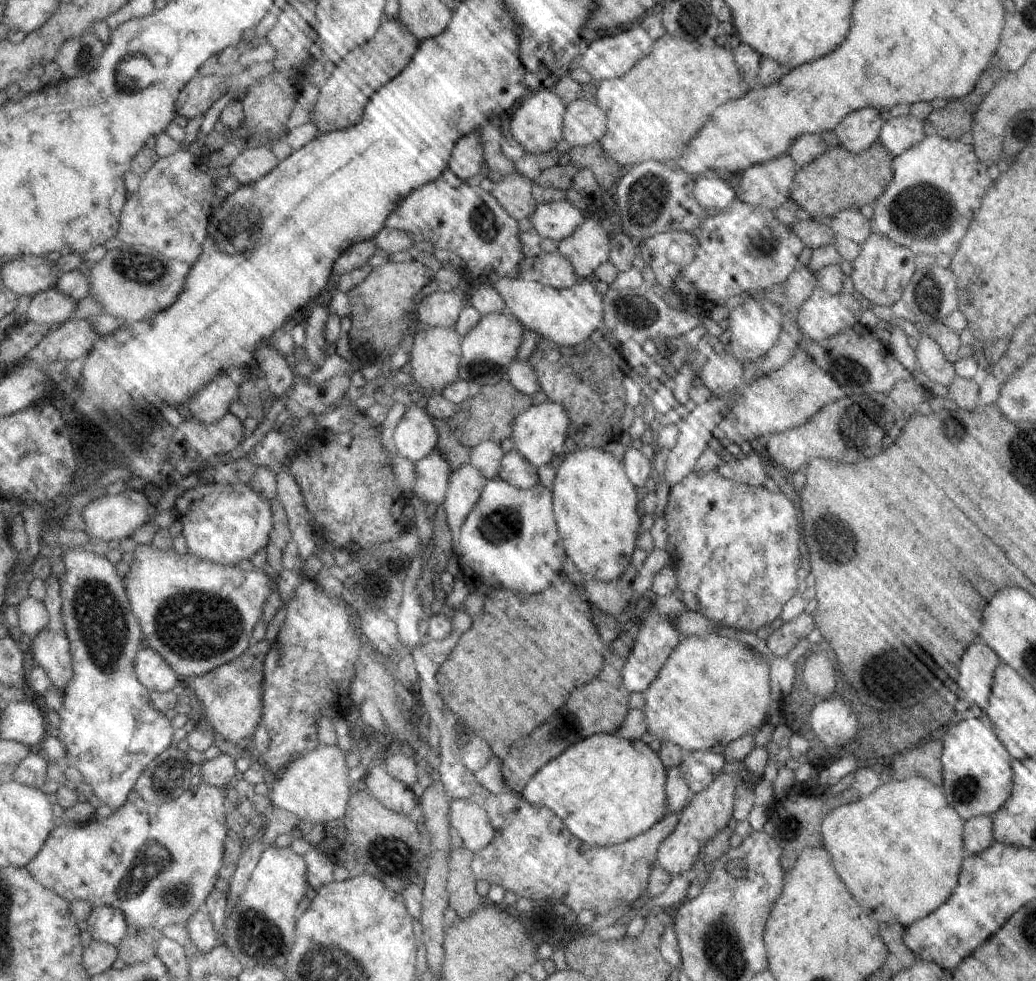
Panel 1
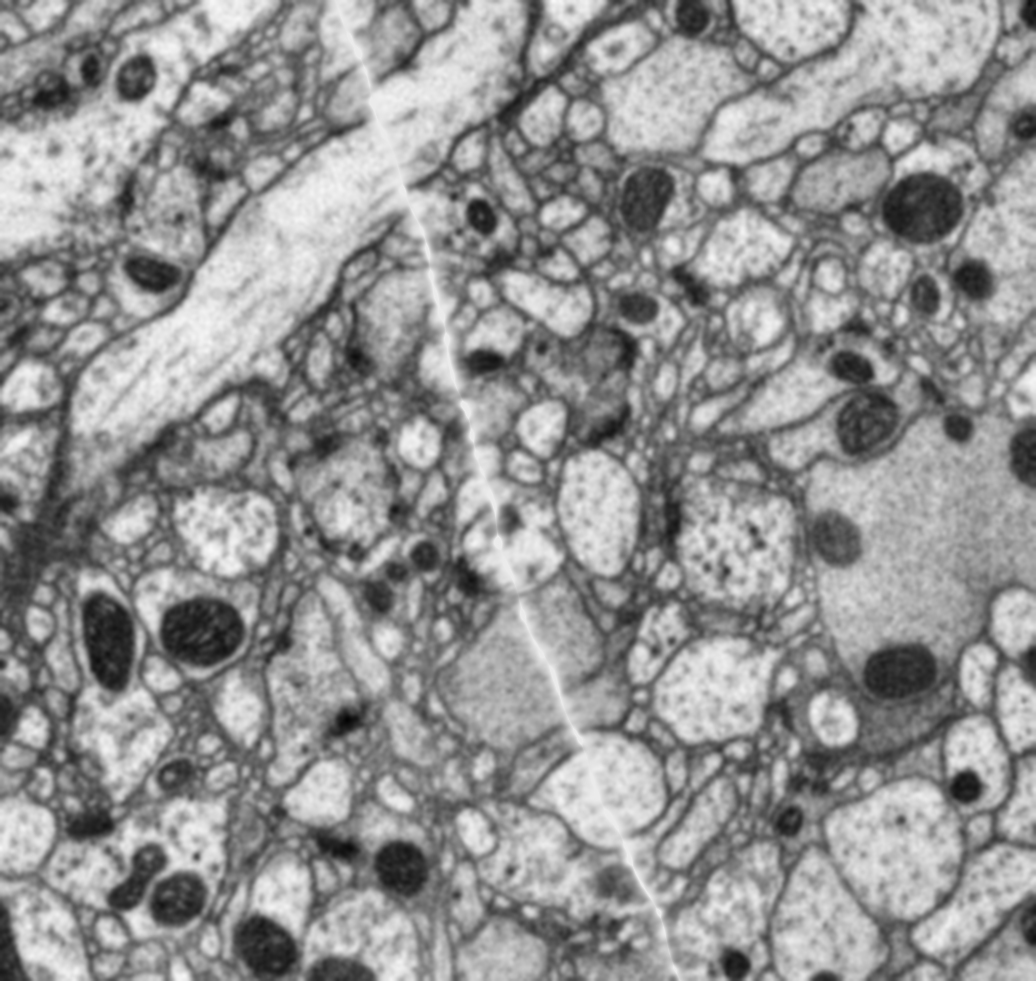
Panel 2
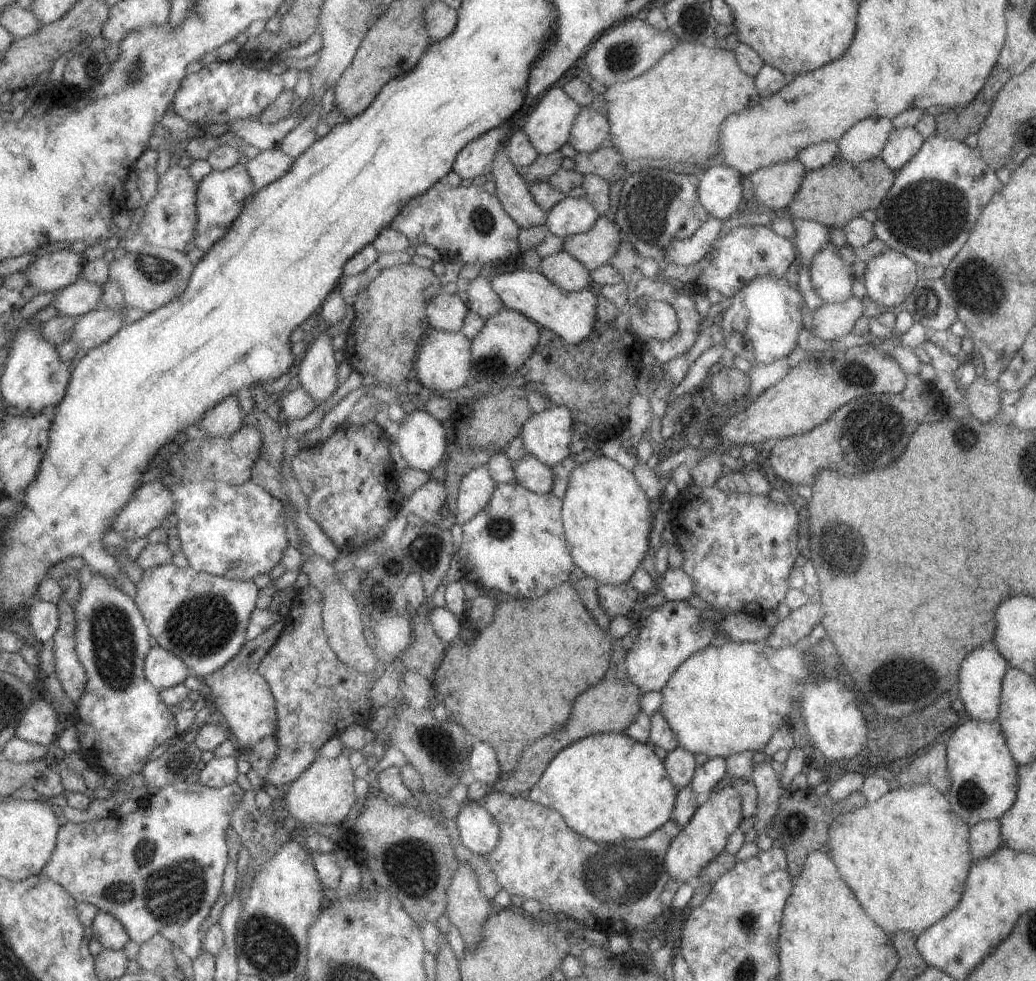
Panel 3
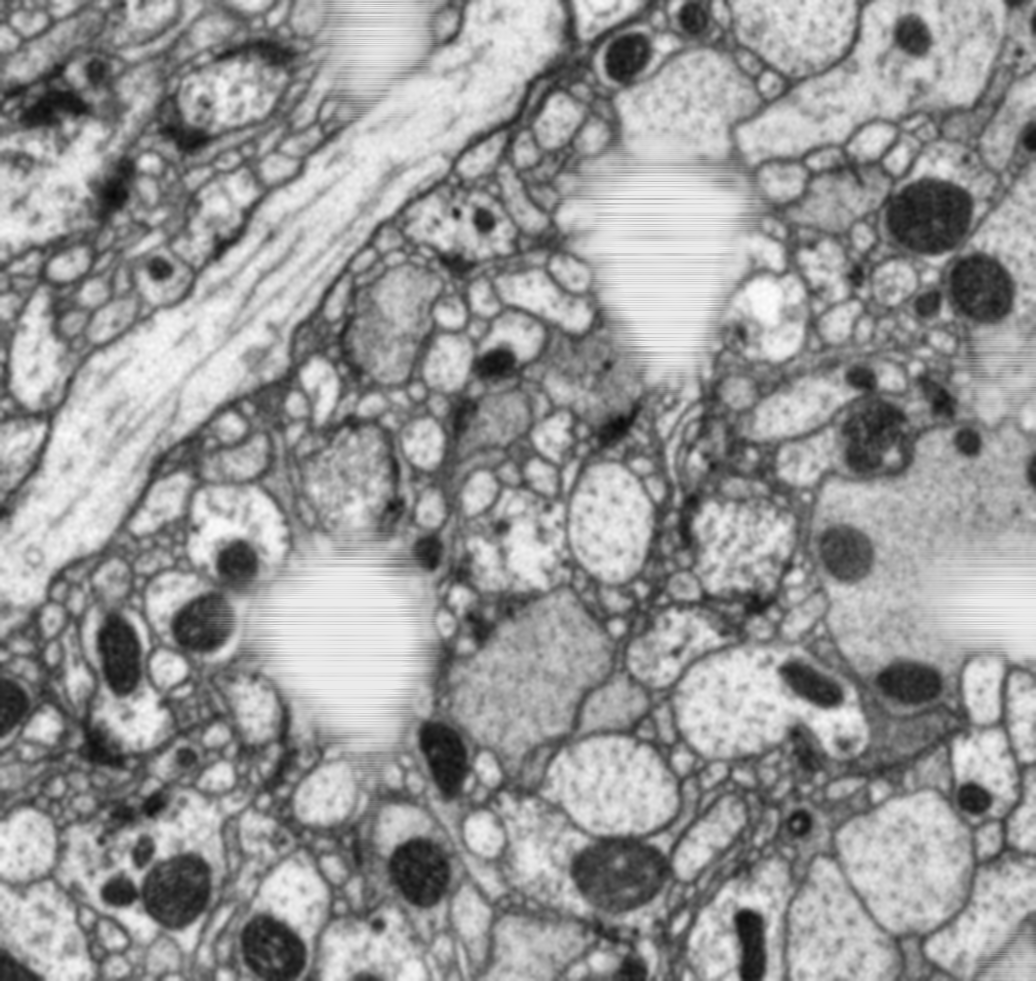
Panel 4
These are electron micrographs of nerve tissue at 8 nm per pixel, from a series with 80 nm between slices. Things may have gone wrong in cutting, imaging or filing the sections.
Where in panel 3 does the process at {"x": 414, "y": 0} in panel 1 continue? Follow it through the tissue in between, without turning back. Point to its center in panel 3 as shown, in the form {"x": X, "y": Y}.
{"x": 440, "y": 19}

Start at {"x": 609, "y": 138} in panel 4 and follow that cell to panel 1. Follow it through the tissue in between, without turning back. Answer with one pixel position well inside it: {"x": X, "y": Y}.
{"x": 583, "y": 124}

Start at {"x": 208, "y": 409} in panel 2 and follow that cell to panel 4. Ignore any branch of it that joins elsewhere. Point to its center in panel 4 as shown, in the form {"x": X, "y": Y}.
{"x": 228, "y": 426}

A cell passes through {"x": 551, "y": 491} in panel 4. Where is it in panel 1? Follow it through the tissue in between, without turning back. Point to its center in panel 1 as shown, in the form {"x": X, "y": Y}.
{"x": 514, "y": 469}

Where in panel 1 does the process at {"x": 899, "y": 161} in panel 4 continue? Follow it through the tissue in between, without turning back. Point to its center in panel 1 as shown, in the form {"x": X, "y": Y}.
{"x": 898, "y": 135}

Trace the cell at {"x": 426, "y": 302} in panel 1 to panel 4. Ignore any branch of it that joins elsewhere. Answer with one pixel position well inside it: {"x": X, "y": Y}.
{"x": 450, "y": 313}

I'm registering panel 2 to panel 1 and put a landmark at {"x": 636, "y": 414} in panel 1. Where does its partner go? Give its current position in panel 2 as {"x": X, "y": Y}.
{"x": 634, "y": 408}

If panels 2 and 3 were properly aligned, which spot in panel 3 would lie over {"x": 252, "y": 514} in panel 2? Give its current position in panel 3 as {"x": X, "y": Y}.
{"x": 250, "y": 508}

